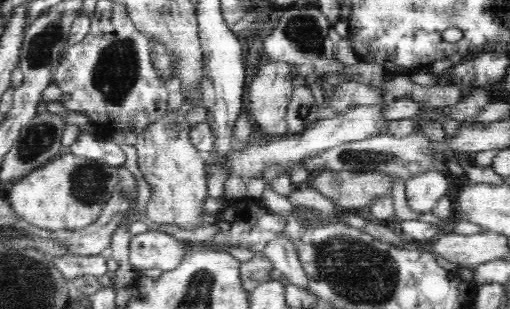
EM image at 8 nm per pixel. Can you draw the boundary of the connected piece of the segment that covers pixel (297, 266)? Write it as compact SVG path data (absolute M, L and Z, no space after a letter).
M280 235L272 239L264 248L263 253L272 261L273 267L282 272L282 279L286 283L292 283L312 293L309 290L309 278L302 268L296 245L292 243L290 237Z

